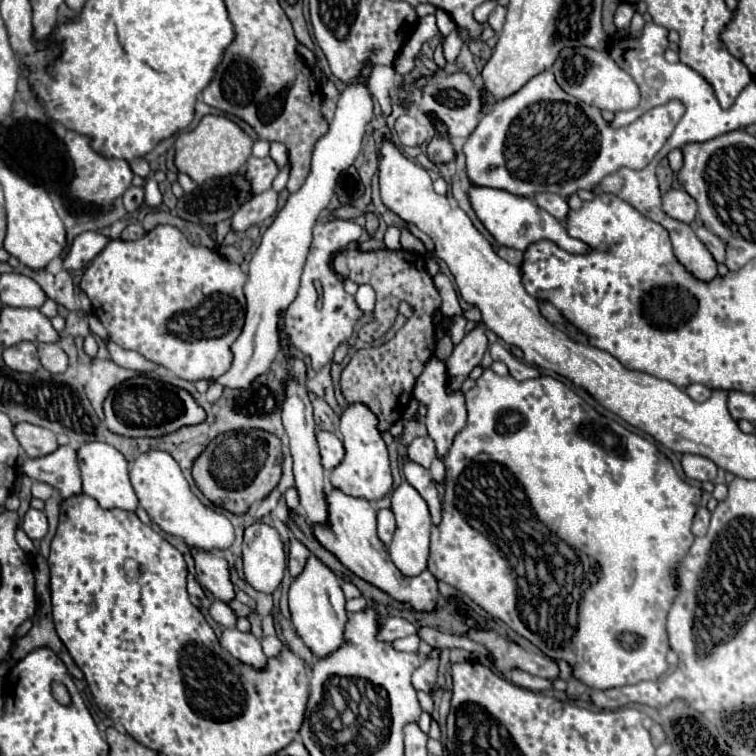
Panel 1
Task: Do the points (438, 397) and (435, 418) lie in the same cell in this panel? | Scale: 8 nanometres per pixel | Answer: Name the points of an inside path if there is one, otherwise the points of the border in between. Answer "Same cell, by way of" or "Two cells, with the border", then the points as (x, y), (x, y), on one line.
Same cell, by way of (435, 408)

